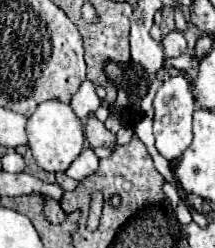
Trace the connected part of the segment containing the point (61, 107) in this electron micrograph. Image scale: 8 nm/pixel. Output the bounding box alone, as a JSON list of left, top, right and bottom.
[27,100,85,172]

